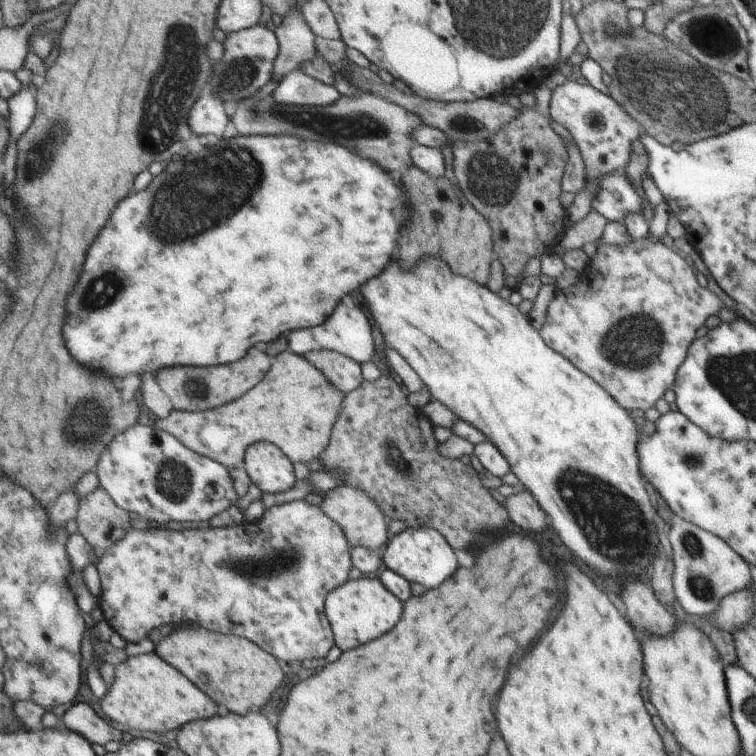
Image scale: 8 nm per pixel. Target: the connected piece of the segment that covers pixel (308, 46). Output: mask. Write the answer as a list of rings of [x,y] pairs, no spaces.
[[[290,8],[289,14],[283,18],[275,35],[279,42],[279,53],[273,62],[272,80],[280,82],[292,71],[301,70],[301,66],[317,56],[315,34],[303,18],[302,10]]]

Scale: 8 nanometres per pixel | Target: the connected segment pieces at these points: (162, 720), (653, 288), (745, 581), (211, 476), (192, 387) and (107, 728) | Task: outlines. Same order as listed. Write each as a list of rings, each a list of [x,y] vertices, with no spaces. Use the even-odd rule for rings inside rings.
[[[155,652],[128,657],[125,661],[117,662],[114,669],[115,678],[100,702],[102,712],[116,724],[128,726],[134,731],[161,734],[168,730],[178,730],[191,721],[212,718],[222,712],[222,710],[216,712],[216,704],[200,688],[196,688],[192,682],[188,682],[188,678],[184,678],[180,672],[176,672],[176,668],[163,661]]]
[[[649,232],[641,239],[632,239],[623,245],[600,243],[596,241],[596,260],[616,260],[620,258],[620,280],[590,280],[578,281],[576,292],[574,288],[568,294],[558,292],[548,304],[546,318],[540,329],[544,342],[568,358],[578,370],[584,370],[594,382],[604,386],[612,398],[620,402],[620,406],[628,412],[646,411],[655,402],[662,399],[665,392],[672,388],[676,371],[686,358],[689,346],[696,339],[697,328],[704,325],[706,318],[717,315],[725,304],[707,288],[702,288],[696,281],[697,272],[689,261],[675,247],[668,247],[660,239]]]
[[[678,516],[673,518],[670,544],[674,561],[676,608],[685,617],[689,614],[710,615],[724,597],[752,584],[750,566],[723,538]]]
[[[145,420],[117,434],[104,448],[104,454],[101,454],[96,468],[99,486],[106,489],[121,509],[136,512],[140,517],[156,524],[210,520],[212,516],[236,504],[240,498],[234,488],[230,470],[222,463],[192,452],[172,434],[158,430]]]
[[[250,348],[246,358],[236,364],[218,368],[168,368],[158,374],[158,386],[170,397],[171,405],[179,411],[207,411],[235,401],[259,383],[270,370],[270,360],[258,348]]]
[[[76,703],[67,709],[62,717],[65,726],[88,738],[90,744],[105,745],[107,742],[121,742],[123,732],[106,722],[87,703]]]

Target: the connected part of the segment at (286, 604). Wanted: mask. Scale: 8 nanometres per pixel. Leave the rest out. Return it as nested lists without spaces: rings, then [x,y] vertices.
[[[297,500],[265,510],[258,523],[244,522],[234,527],[210,527],[208,529],[186,529],[173,531],[158,528],[149,532],[139,531],[130,527],[125,536],[111,549],[105,550],[95,564],[101,580],[101,606],[105,619],[111,628],[118,632],[126,642],[140,642],[151,630],[162,624],[198,625],[206,630],[224,632],[225,635],[238,635],[251,640],[262,650],[269,652],[274,658],[296,665],[303,660],[322,660],[335,646],[333,630],[325,613],[327,594],[336,587],[342,586],[348,578],[348,572],[353,566],[351,561],[351,546],[344,536],[343,530],[327,515],[320,506],[310,506],[303,500]]]

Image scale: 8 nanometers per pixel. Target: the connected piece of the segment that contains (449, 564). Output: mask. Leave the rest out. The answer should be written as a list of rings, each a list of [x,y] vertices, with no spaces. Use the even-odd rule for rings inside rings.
[[[407,527],[402,532],[395,534],[387,540],[381,559],[388,569],[403,576],[409,583],[418,582],[426,588],[440,586],[458,568],[456,556],[445,536],[432,527]]]

